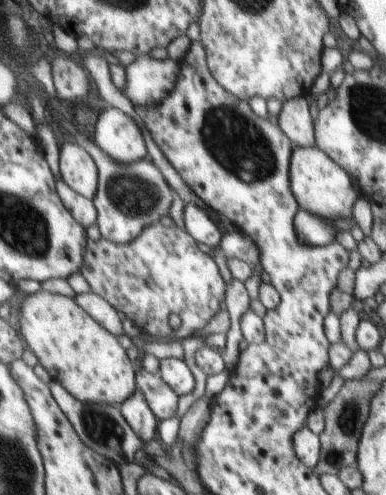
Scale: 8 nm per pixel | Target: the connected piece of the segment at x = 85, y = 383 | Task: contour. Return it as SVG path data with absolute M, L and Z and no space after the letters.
M40 290L24 300L21 331L39 362L80 402L123 405L138 392L134 362L120 338L88 314L75 298Z

